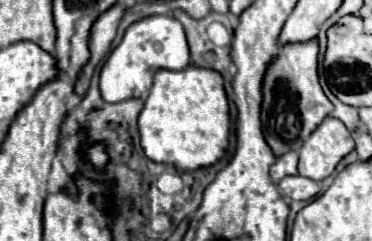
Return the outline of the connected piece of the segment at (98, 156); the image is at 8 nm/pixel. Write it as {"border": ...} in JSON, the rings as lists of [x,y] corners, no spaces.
{"border":[[[93,145],[93,149],[89,149],[89,157],[87,157],[97,169],[103,169],[109,161],[109,157],[105,157],[105,149],[101,149],[101,145]]]}

